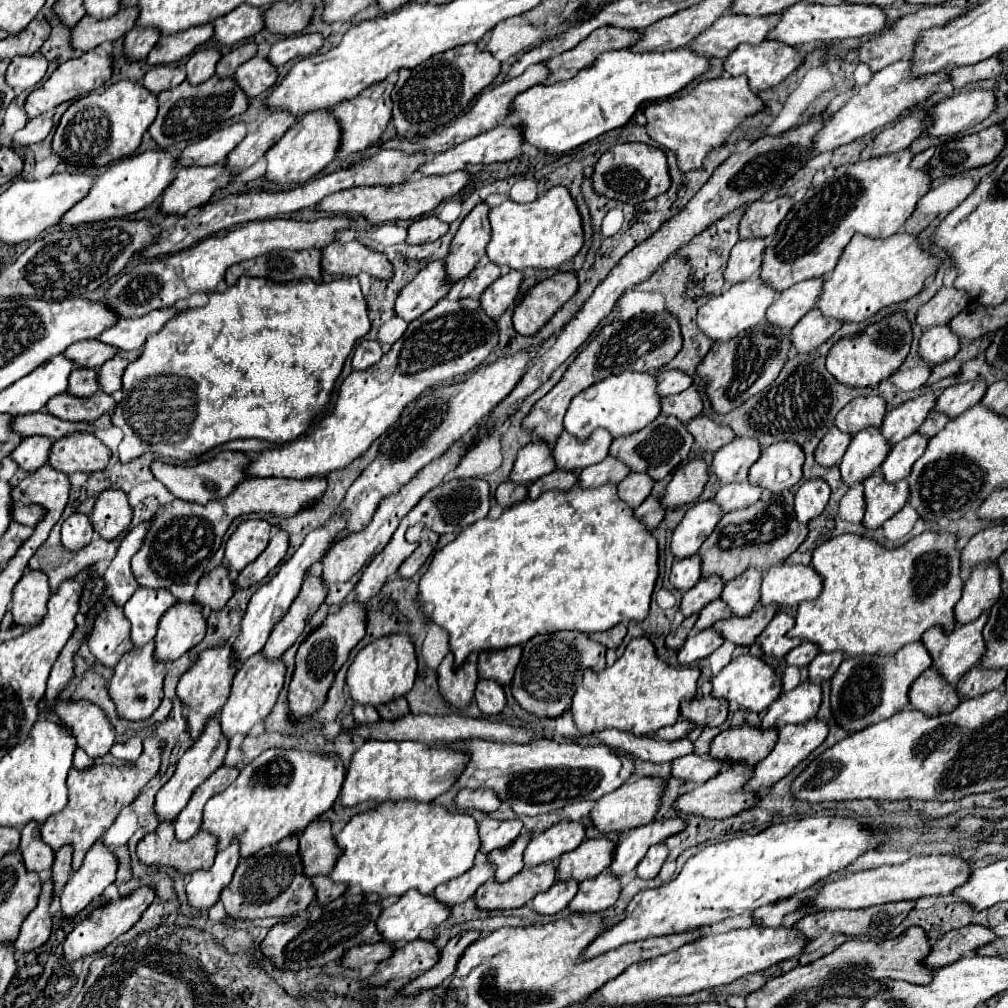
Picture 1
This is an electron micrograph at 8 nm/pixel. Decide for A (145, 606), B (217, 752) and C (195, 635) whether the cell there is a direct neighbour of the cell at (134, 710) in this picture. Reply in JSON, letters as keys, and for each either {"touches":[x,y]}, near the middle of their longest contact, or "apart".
{"A":{"touches":[144,644]},"B":"apart","C":{"touches":[154,654]}}

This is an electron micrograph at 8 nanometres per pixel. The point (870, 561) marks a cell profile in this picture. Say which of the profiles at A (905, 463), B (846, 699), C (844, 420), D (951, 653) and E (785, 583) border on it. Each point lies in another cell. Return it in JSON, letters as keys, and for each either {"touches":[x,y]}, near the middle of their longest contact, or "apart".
{"A":"apart","B":{"touches":[882,655]},"C":"apart","D":{"touches":[942,629]},"E":{"touches":[822,585]}}

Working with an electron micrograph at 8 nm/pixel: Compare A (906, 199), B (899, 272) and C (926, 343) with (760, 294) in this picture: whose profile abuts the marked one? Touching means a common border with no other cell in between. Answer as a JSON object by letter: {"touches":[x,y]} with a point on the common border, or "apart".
{"A":{"touches":[769,282]},"B":"apart","C":"apart"}

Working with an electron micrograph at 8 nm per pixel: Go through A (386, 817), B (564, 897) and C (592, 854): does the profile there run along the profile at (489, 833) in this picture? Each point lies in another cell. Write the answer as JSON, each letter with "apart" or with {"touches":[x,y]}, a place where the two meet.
{"A":{"touches":[479,836]},"B":"apart","C":"apart"}

